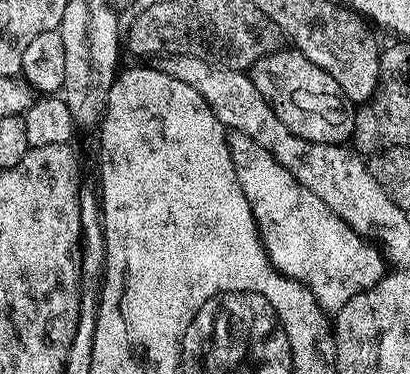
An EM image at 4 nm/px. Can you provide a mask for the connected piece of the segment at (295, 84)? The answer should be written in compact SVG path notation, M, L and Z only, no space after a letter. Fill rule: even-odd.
M280 51L268 53L253 66L253 80L257 91L275 109L277 119L301 135L301 139L326 145L341 145L352 140L355 131L356 110L347 100L337 79L317 67L301 52Z

